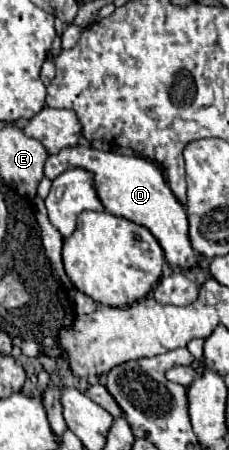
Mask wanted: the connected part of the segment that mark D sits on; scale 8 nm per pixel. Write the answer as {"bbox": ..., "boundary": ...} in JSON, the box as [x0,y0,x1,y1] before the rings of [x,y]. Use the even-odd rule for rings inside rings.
{"bbox":[44,147,202,269],"boundary":[[[68,147],[62,149],[58,155],[50,155],[44,167],[44,173],[48,179],[56,179],[60,173],[72,167],[82,167],[94,173],[94,187],[98,191],[100,201],[104,203],[106,211],[118,217],[126,217],[142,227],[146,227],[160,247],[164,249],[166,261],[172,267],[180,269],[192,269],[200,267],[202,255],[192,249],[190,237],[188,237],[188,219],[184,205],[176,199],[176,195],[170,191],[164,173],[158,165],[152,161],[146,161],[142,157],[128,157],[118,155],[110,151],[98,151],[94,147]]]}

